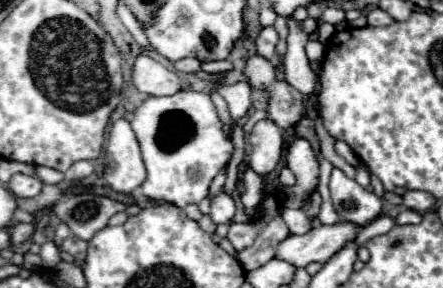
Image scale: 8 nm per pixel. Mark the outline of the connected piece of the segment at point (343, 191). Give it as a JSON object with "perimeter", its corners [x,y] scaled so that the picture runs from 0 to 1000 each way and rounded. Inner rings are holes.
{"perimeter":[[[752,580],[743,615],[743,663],[756,733],[774,767],[806,774],[810,788],[837,774],[860,740],[860,691],[833,670],[806,628],[788,622],[770,587]]]}

